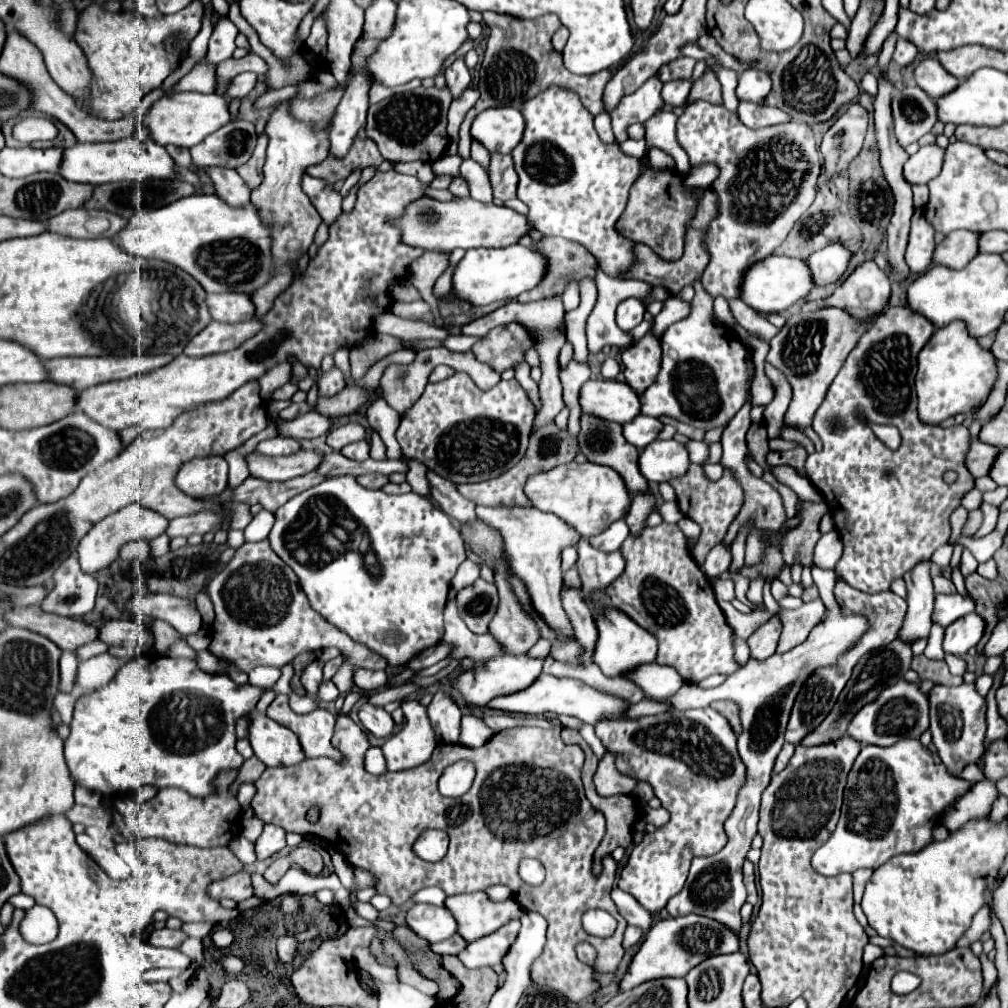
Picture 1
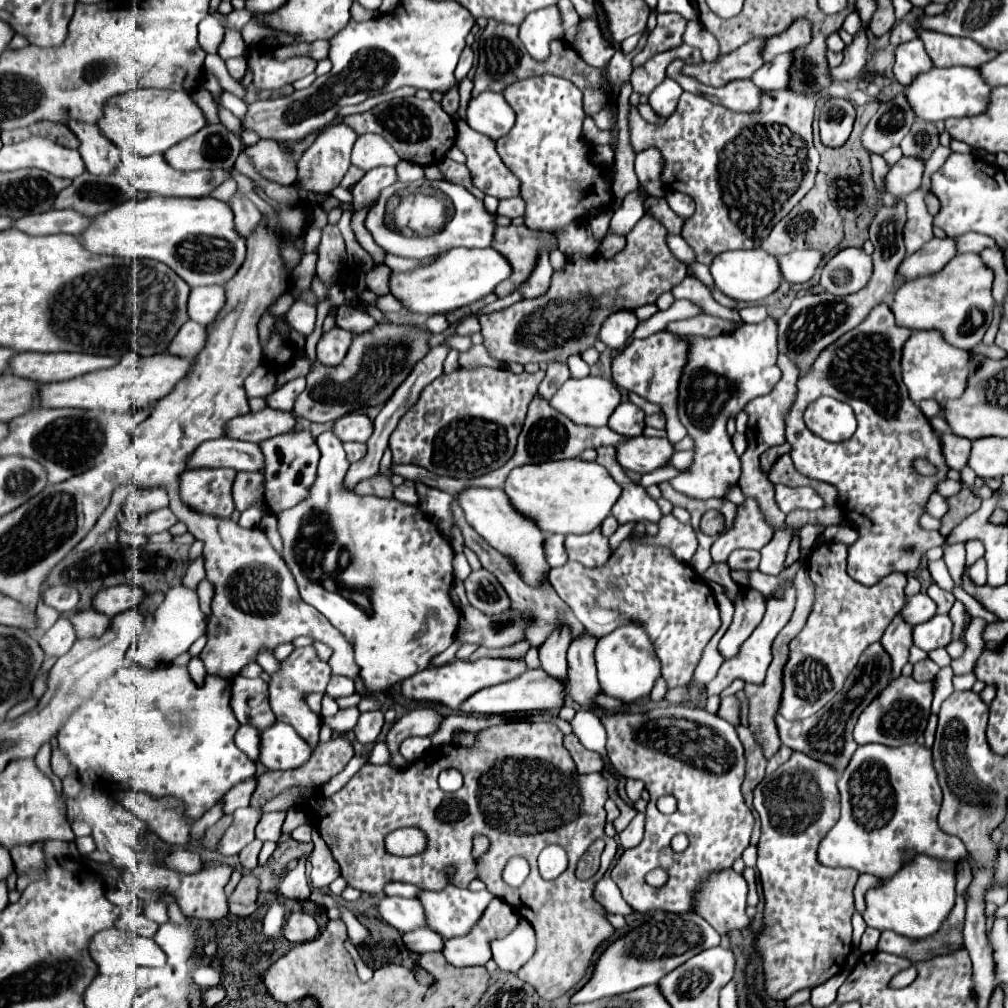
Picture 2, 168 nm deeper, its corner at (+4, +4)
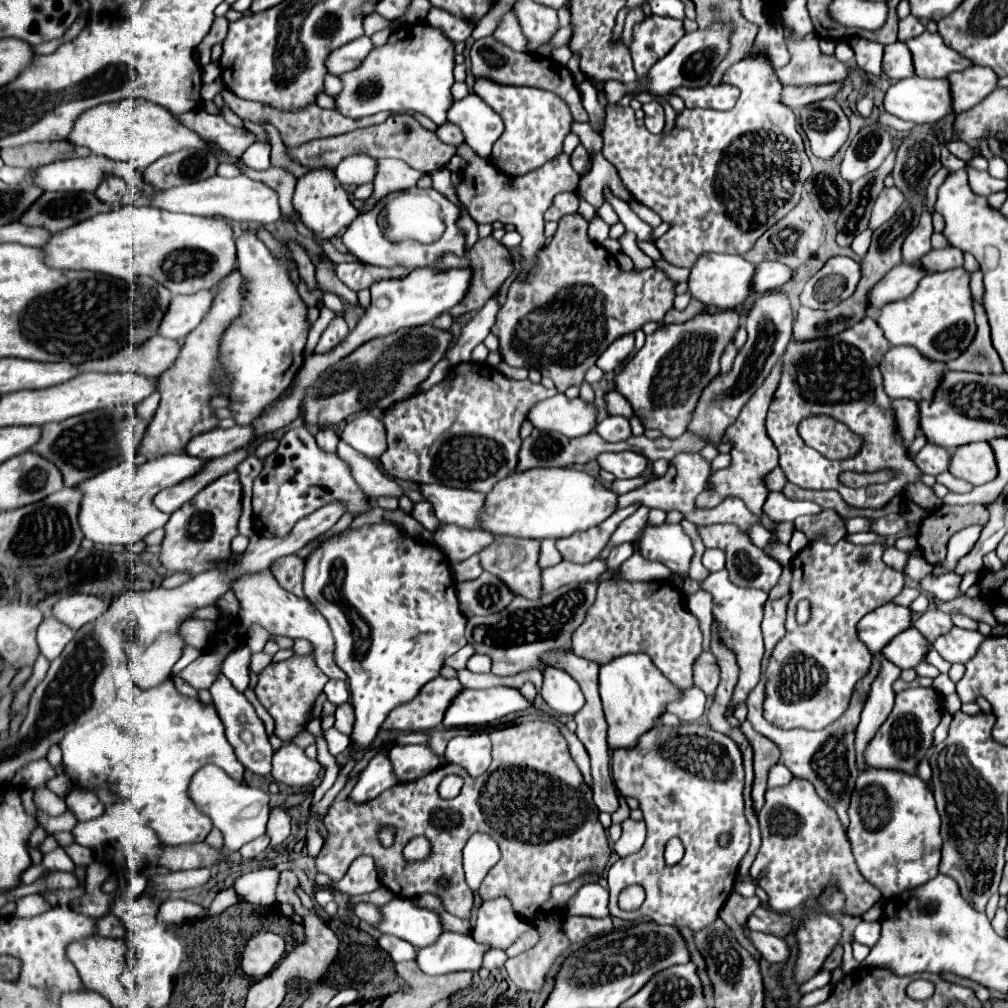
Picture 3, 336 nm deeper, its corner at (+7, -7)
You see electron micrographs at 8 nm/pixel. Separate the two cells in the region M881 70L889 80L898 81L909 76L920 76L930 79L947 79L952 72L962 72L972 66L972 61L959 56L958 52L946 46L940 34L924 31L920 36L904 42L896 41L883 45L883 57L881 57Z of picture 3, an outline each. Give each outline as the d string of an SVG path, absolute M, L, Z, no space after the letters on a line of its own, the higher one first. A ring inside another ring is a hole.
M924 31L920 36L903 42L910 54L915 76L930 79L947 79L952 72L962 72L972 66L972 61L959 56L946 46L940 34Z
M900 41L883 45L881 70L889 80L898 81L915 75L912 54L908 47Z

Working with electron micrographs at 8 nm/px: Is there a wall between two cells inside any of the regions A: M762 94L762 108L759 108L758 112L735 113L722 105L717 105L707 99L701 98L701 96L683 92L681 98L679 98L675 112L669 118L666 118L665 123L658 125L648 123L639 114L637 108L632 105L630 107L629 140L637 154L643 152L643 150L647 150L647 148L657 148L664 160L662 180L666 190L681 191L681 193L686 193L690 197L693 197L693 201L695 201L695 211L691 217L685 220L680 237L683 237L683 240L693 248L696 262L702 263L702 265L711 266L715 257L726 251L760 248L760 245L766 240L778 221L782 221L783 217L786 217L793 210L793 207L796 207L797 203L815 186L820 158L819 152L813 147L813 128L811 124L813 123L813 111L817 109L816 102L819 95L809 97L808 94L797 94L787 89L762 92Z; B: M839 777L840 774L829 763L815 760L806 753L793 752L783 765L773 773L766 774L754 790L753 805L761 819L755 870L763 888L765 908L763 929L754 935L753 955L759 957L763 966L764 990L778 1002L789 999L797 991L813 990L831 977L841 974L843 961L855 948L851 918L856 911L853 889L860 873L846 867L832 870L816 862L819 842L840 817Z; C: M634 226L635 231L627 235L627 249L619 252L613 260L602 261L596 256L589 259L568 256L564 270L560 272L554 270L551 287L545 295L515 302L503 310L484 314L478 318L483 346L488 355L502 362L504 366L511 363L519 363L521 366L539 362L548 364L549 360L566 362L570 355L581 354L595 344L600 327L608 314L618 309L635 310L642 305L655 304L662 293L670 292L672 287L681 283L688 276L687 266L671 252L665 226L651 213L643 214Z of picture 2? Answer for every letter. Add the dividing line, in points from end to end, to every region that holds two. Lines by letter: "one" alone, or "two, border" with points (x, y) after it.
A: one
B: one
C: one

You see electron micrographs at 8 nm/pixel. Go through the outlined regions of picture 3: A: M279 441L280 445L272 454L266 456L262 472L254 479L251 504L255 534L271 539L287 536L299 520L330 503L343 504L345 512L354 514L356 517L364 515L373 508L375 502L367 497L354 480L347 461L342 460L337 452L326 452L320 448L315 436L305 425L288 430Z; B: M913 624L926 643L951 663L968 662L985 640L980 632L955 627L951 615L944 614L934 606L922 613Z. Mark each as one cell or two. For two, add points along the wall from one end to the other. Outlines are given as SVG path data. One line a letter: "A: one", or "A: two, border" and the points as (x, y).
A: one
B: two, border (954, 627), (940, 635), (933, 645)

